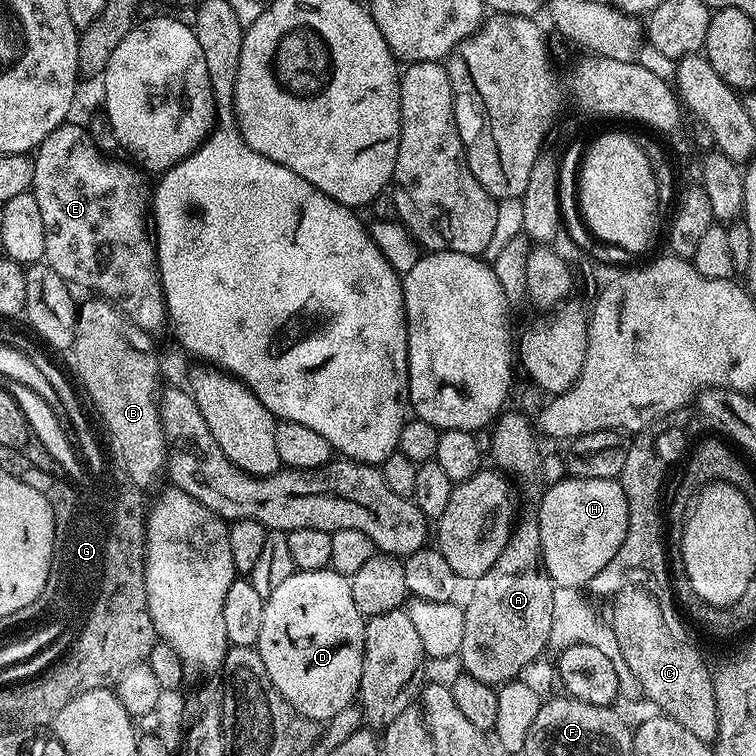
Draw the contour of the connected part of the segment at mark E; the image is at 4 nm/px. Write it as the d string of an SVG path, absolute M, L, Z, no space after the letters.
M67 122L58 125L35 149L32 193L38 198L42 226L46 226L44 260L63 280L94 288L98 291L95 293L113 301L145 332L156 334L160 327L165 327L166 309L156 266L156 248L150 235L150 192L144 189L145 177L139 167L116 159L107 158L95 148L87 127Z

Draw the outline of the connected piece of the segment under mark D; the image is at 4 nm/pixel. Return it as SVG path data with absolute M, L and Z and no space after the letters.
M297 570L265 599L262 631L258 634L255 648L262 654L262 662L266 662L266 674L282 698L286 698L286 702L290 702L290 706L294 706L294 710L306 718L327 722L334 718L334 714L338 714L338 710L346 710L357 699L364 661L365 623L365 616L360 613L358 606L354 606L349 577L331 570Z

